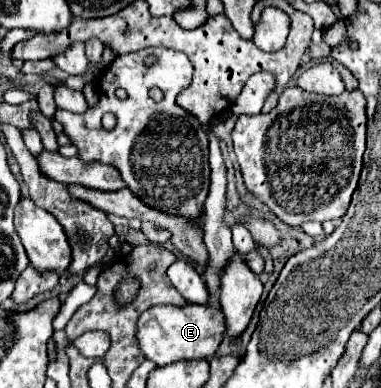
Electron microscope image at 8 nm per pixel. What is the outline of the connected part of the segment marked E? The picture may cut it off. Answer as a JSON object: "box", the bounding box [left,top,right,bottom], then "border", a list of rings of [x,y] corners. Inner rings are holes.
{"box":[138,304,226,366],"border":[[[186,304],[186,306],[154,306],[142,312],[138,320],[138,344],[142,354],[156,362],[158,366],[166,366],[178,360],[198,360],[210,358],[218,350],[224,338],[226,322],[220,308],[212,304]]]}

